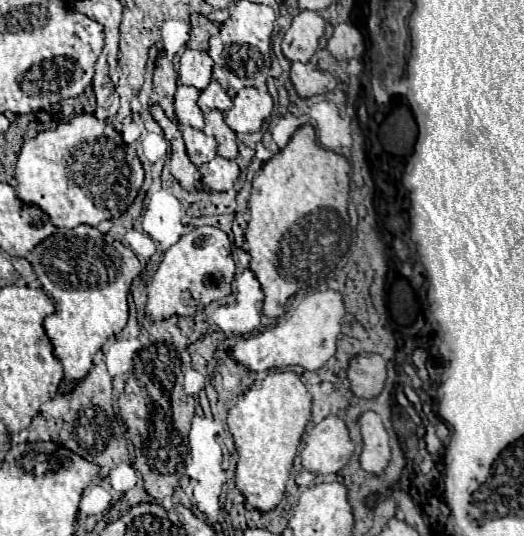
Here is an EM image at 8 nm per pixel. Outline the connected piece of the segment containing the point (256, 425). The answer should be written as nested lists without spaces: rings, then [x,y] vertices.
[[[293,370],[267,374],[261,382],[255,382],[237,396],[237,404],[229,410],[227,418],[239,454],[235,482],[253,508],[269,512],[281,502],[309,418],[311,394]]]

